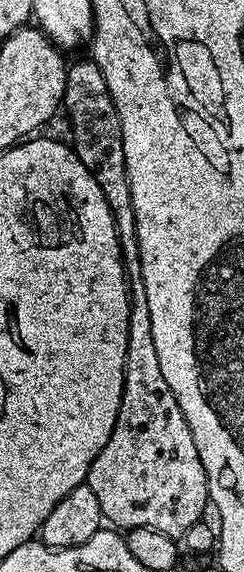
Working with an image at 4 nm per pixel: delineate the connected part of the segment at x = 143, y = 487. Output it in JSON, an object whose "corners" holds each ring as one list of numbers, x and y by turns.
{"corners":[[86,59,86,61,76,62,75,65,73,62,67,68,66,90,62,96,61,108,64,113,66,109,66,117,70,120,69,140,72,142,73,151,80,159,80,163,88,167,88,175,92,175,92,179,100,183,100,191,104,191,104,203,108,203,108,211,112,211,112,223,116,227,116,239,120,243,124,279,130,300,128,347,124,359,120,407,116,415,116,423,112,427,112,435,108,443,104,443,100,455,96,455,85,484,90,485,92,491,96,491,100,511,111,526,122,531,129,531,135,527,148,527,169,537,182,539,193,524,203,520,202,512,208,509,208,502,211,500,210,488,204,475,204,463,200,463,196,443,192,443,192,431,184,419,184,411,180,411,180,403,176,403,176,395,172,395,172,387,168,387,168,382,160,372,156,343,152,343,152,315,148,311,148,291,144,291,144,275,136,235,136,215,132,207,132,187,128,183,128,167,124,163,124,139,120,127,120,115,116,111,116,103,112,103,112,95,108,91,104,71,100,71,95,61]]}

